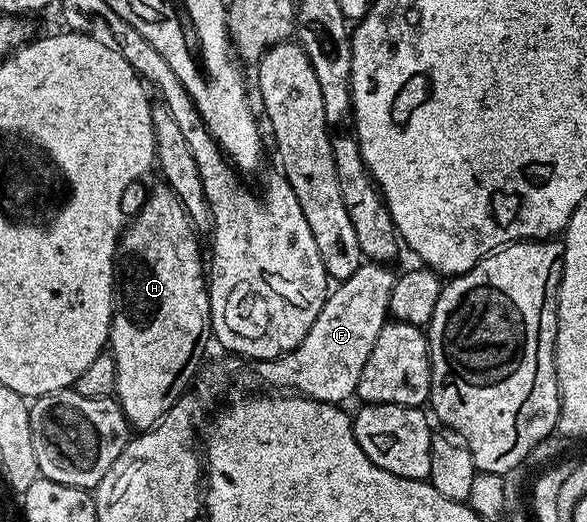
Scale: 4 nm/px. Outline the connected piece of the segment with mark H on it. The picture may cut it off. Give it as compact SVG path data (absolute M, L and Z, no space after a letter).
M159 186L143 202L142 209L139 210L138 217L134 220L134 225L130 229L128 228L121 233L118 247L114 253L114 313L112 314L112 322L110 323L108 351L114 355L114 361L116 362L114 396L119 406L121 406L131 429L147 430L157 424L169 408L191 387L192 381L195 379L196 373L203 363L202 347L205 346L206 336L208 340L208 333L210 332L210 290L207 277L204 275L204 252L203 249L202 252L198 249L199 233L196 231L194 223L188 218L184 206L180 202L180 198L176 198L176 194L172 194L170 188Z

